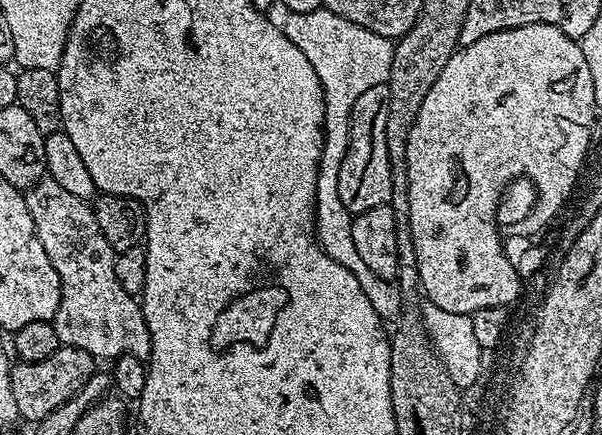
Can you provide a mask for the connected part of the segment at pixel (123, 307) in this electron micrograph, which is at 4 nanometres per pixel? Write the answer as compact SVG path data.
M49 178L40 180L27 189L24 192L24 201L30 210L30 218L34 218L34 230L38 242L42 242L42 250L46 250L46 258L50 258L50 266L54 266L58 274L60 301L51 321L61 345L65 348L86 350L86 354L105 362L111 362L117 356L133 356L147 361L152 355L152 343L146 318L140 309L139 299L122 290L122 282L116 280L118 253L110 246L110 242L106 242L106 234L98 230L98 218L92 213L92 204L82 198L74 197Z

